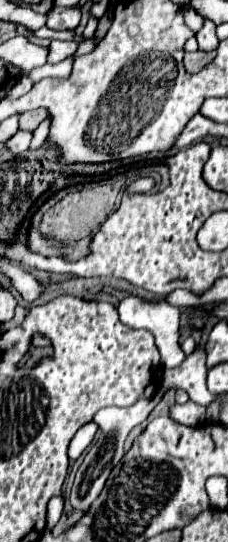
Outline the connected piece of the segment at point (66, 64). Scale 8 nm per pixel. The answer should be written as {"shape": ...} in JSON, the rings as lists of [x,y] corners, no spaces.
{"shape":[[[73,57],[61,61],[61,63],[49,64],[33,69],[28,74],[28,77],[33,81],[37,82],[43,77],[67,77],[71,73],[71,65],[73,65]]]}

